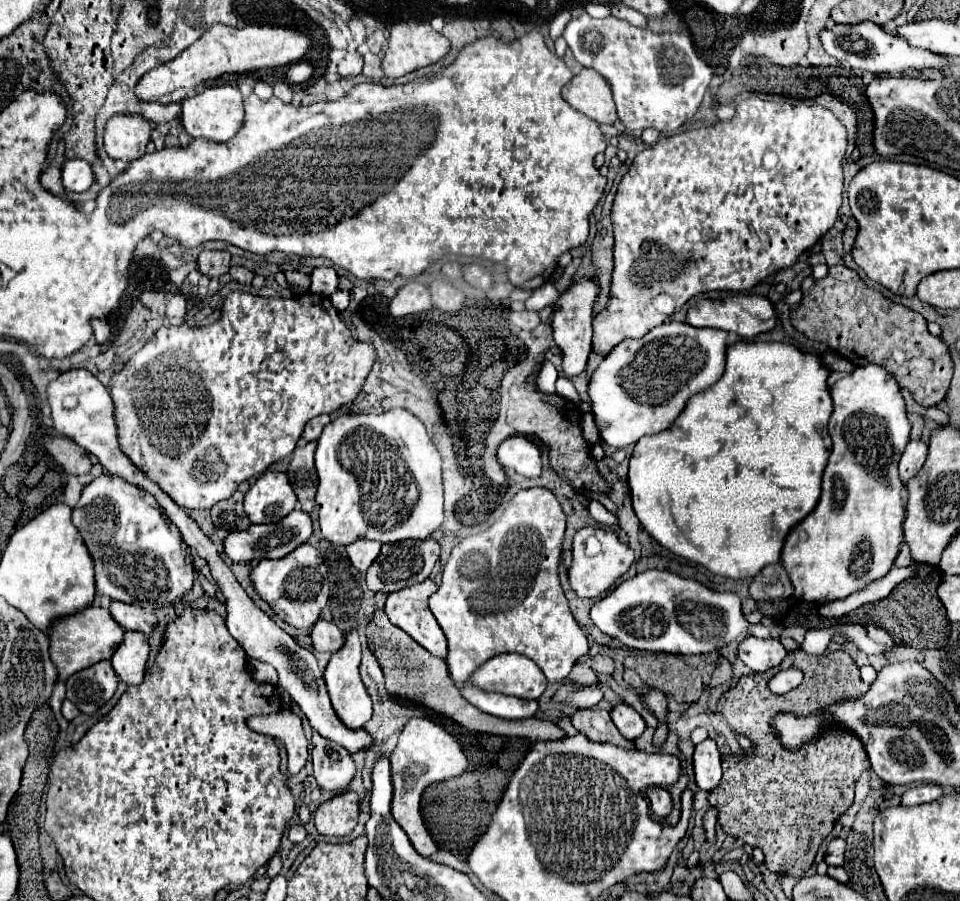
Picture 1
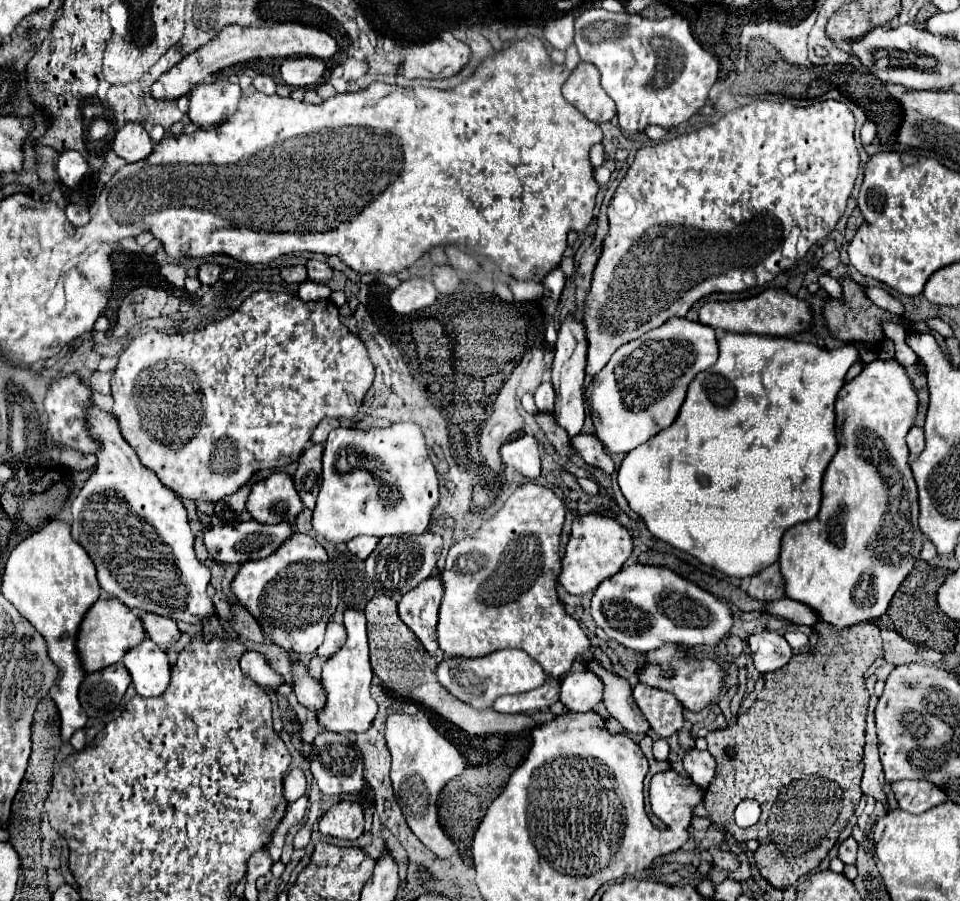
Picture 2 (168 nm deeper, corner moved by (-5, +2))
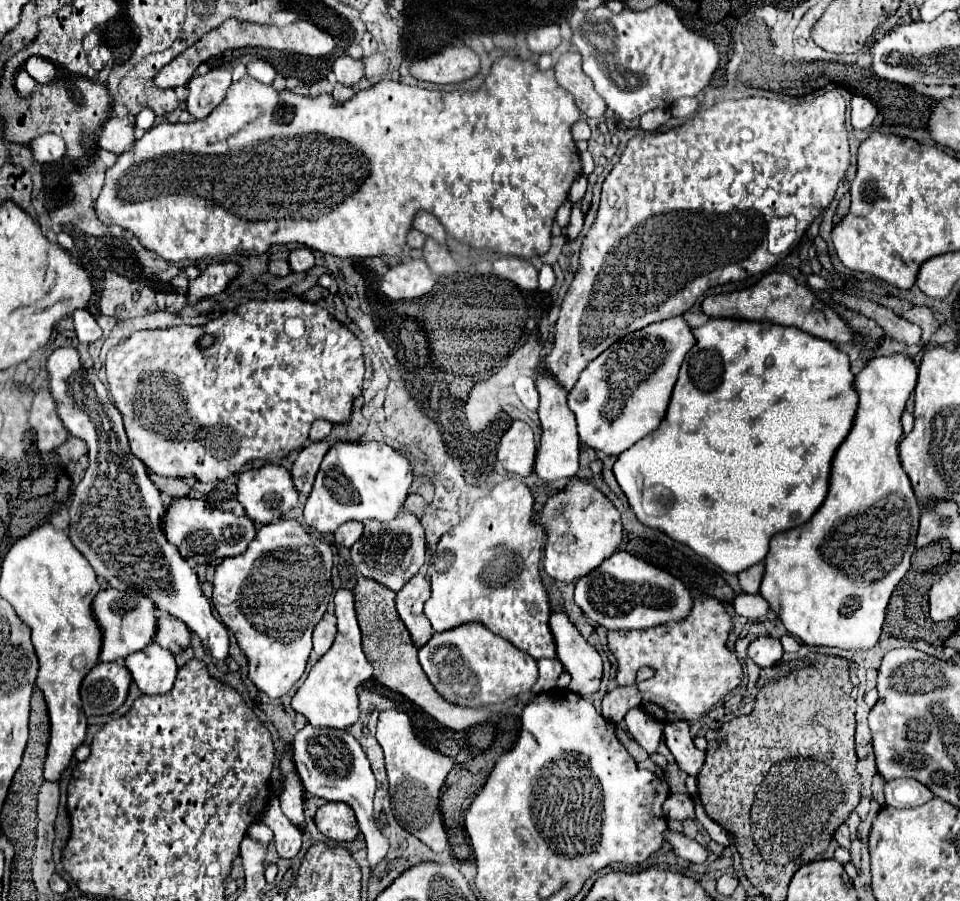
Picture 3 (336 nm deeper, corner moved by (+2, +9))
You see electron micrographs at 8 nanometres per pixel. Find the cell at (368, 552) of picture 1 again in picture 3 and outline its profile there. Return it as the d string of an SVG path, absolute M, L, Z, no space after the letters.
M347 522L343 526L339 526L339 530L335 532L335 542L341 546L351 548L363 534L363 524L361 522Z

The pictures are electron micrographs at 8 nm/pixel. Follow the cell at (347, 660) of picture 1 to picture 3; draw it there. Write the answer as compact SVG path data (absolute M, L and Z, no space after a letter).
M351 590L335 592L335 614L337 614L337 636L327 654L307 674L305 682L291 700L295 712L303 714L315 728L351 728L359 720L359 696L357 688L373 676L373 666L367 662L361 650L361 630L355 616L355 600Z

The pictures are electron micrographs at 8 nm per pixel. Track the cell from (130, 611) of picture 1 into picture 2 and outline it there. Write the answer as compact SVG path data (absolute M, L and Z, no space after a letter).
M148 613L148 615L142 615L142 623L146 627L148 637L160 649L168 649L168 647L172 647L180 639L180 629L178 629L176 621L168 619L168 617L160 617L160 615Z

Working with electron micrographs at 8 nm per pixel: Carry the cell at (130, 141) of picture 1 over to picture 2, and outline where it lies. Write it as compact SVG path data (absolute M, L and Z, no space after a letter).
M126 123L114 137L112 149L118 157L126 159L126 163L142 161L152 153L152 139L148 131L140 123Z

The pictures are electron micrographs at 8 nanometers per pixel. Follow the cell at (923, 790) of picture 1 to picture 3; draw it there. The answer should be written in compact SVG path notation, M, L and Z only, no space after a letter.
M897 778L885 784L885 802L893 808L917 808L929 802L935 794L913 778Z

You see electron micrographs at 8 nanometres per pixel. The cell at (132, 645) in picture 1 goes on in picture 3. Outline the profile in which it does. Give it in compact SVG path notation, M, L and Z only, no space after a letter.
M151 642L147 648L125 658L125 666L129 668L133 682L139 686L143 694L165 694L171 690L177 664L171 652L163 650L159 644Z

